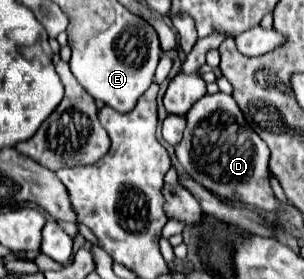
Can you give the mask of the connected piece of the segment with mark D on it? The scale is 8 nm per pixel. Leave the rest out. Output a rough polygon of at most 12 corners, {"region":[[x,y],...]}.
{"region":[[207,94],[175,154],[229,202],[279,208],[269,148],[233,96]]}

